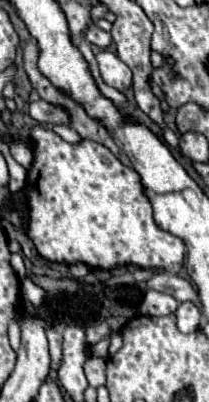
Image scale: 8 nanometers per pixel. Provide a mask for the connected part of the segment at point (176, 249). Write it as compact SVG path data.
M35 125L29 135L33 141L33 163L25 183L29 205L29 239L41 257L65 265L85 263L103 271L123 265L137 265L143 269L165 269L169 273L179 273L185 259L185 243L155 225L151 203L143 195L141 179L131 167L125 167L107 147L95 141L67 143L55 131L41 125Z

